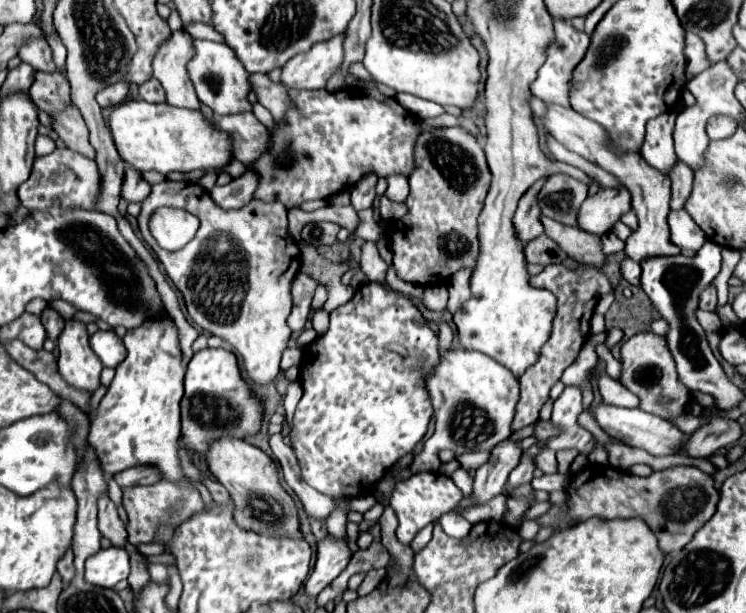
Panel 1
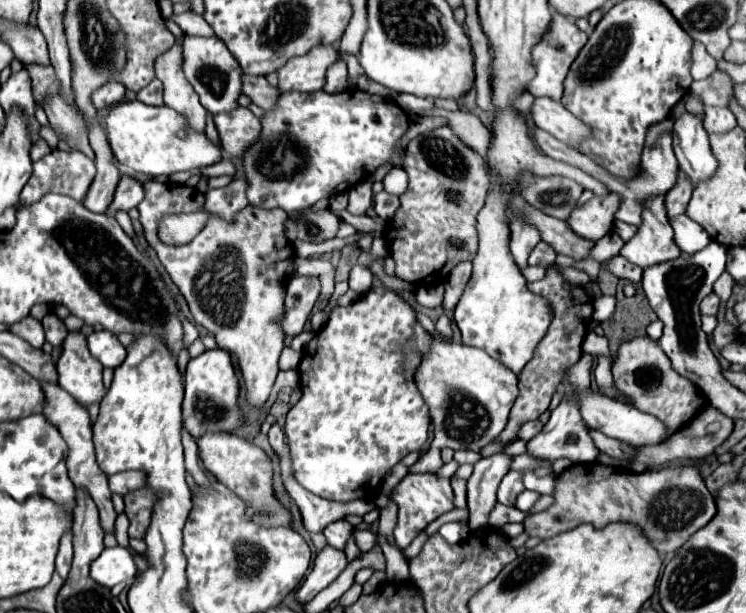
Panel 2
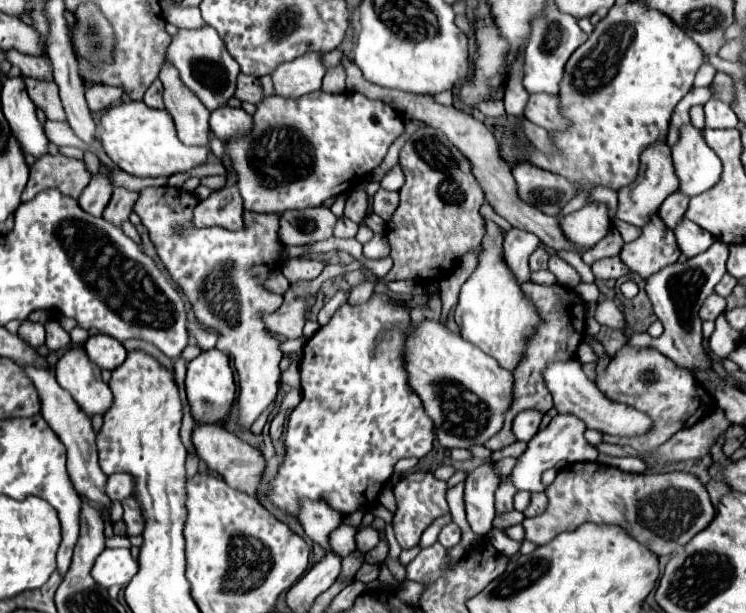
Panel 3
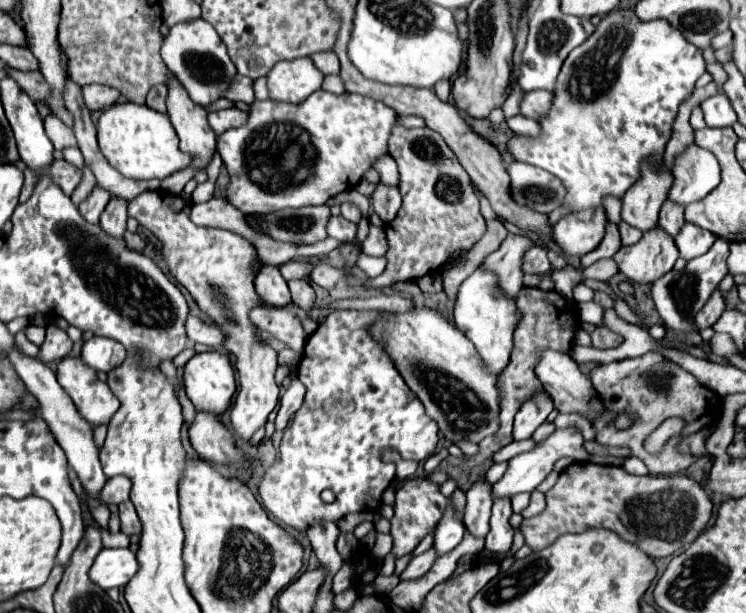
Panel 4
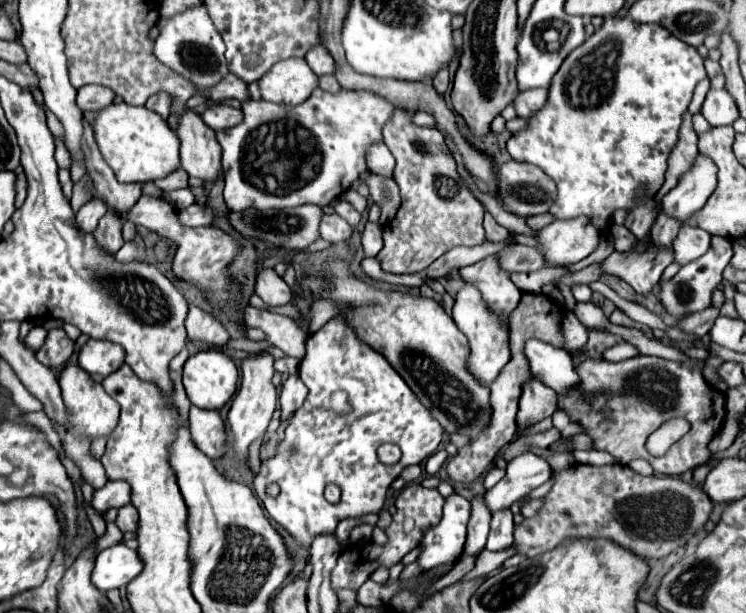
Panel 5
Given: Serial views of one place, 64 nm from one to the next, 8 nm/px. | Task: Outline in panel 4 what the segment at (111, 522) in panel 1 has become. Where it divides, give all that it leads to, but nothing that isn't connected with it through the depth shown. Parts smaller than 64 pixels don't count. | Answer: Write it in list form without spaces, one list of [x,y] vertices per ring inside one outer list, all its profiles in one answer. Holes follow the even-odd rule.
[[[12,350],[12,352],[8,354],[8,358],[10,358],[10,362],[14,364],[14,368],[16,368],[18,376],[22,378],[22,382],[26,384],[26,388],[28,388],[28,390],[32,392],[32,396],[40,402],[40,416],[46,420],[46,424],[48,424],[50,430],[54,432],[58,444],[60,444],[62,450],[66,452],[68,464],[70,464],[70,468],[76,472],[82,488],[86,490],[88,496],[98,498],[100,490],[102,490],[104,484],[106,484],[106,476],[104,476],[102,466],[100,466],[100,460],[98,460],[98,448],[96,448],[94,438],[92,438],[92,426],[76,412],[76,406],[72,404],[72,400],[68,400],[68,394],[60,388],[54,372],[52,372],[46,364],[42,364],[42,362],[34,360],[34,358],[18,352],[18,350]]]

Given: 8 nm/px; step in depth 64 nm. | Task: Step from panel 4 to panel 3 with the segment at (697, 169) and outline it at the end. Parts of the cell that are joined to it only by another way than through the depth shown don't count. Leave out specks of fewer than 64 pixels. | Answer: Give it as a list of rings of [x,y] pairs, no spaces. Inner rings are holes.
[[[688,122],[680,128],[680,138],[672,146],[680,190],[690,198],[712,188],[722,172],[720,160],[712,150],[708,150],[708,144],[700,136],[700,132],[700,128],[694,128]]]

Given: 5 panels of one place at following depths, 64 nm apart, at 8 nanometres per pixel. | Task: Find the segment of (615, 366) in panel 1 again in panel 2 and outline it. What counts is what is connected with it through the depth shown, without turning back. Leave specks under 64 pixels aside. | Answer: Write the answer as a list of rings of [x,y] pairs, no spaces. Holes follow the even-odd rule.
[[[594,332],[586,334],[584,352],[592,354],[592,356],[606,356],[606,358],[610,358],[610,364],[614,362],[614,358],[612,358],[612,354],[608,350],[608,340],[602,338],[602,336],[598,336],[598,334],[594,334]]]

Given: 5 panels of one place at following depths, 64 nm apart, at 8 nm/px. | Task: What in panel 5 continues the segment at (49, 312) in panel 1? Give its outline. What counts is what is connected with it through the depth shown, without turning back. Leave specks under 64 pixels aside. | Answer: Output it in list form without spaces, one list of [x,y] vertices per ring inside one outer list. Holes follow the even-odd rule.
[[[54,328],[48,332],[46,342],[36,352],[36,360],[50,368],[62,368],[72,352],[74,352],[74,342],[66,336],[62,328]]]

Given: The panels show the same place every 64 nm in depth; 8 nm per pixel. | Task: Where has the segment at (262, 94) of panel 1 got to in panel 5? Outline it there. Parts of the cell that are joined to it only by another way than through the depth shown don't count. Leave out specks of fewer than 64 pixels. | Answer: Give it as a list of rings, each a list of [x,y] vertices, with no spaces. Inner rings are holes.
[[[230,74],[228,78],[224,78],[220,84],[216,84],[212,90],[204,90],[202,92],[206,98],[212,98],[212,100],[224,100],[224,98],[236,98],[236,100],[244,100],[248,102],[250,100],[250,94],[248,94],[248,84],[240,78],[236,78],[234,74]]]

